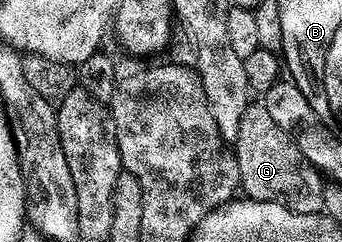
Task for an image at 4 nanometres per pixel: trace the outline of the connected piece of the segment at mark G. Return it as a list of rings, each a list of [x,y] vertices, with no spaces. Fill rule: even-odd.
[[[249,103],[246,107],[246,111],[242,115],[242,123],[238,123],[238,135],[234,142],[234,152],[238,159],[238,171],[240,172],[240,189],[242,190],[244,197],[253,197],[255,201],[277,201],[282,203],[286,207],[290,207],[290,211],[295,213],[324,213],[324,187],[326,184],[325,178],[322,176],[320,170],[315,169],[312,164],[304,158],[302,151],[298,151],[298,147],[292,142],[292,137],[282,129],[274,121],[273,116],[270,115],[270,111],[262,103]]]

